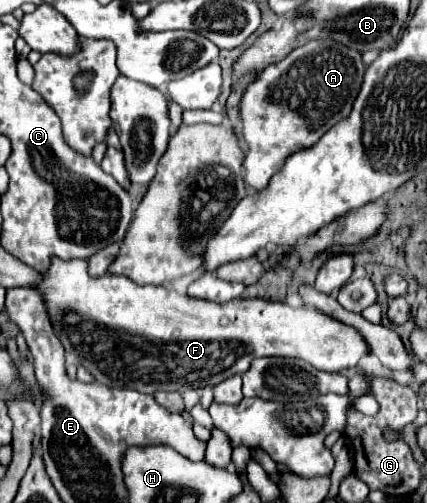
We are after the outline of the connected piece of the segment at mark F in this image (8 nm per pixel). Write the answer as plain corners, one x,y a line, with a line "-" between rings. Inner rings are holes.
55,259
51,269
49,269
49,273
43,275
41,283
35,289
41,293
41,297
47,303
47,311
49,311
55,335
59,337
61,345
65,347
65,351
69,355
75,355
79,359
79,363
91,371
91,375
95,377
97,383
103,383
107,387
117,387
117,389
135,389
139,393
151,393
153,395
159,389
163,389
163,391
179,391
181,393
185,389
213,387
213,385
219,385
221,381
225,381
227,377
245,373
251,367
251,361
259,359
259,357
295,357
295,359
309,361
311,365
315,365
321,371
343,371
343,369
355,367
357,361
361,359
361,355
367,353
367,343
357,333
357,329
353,329
349,325
343,325
343,323
335,321
333,317
329,317
325,313
319,313
317,309
307,309
307,307
295,307
293,309
287,303
273,303
273,301
259,301
259,299
251,299
251,301
233,299
233,301
227,301
223,305
215,303
215,301
193,299
193,297
187,295
187,287
193,282
193,278
199,278
200,276
201,272
198,271
196,274
191,273
163,285
145,285
145,287
141,287
141,285
135,285
133,281
129,281
123,275
121,277
117,277
117,275
103,275
99,279
93,279
87,273
87,263
85,261
61,261
61,259

